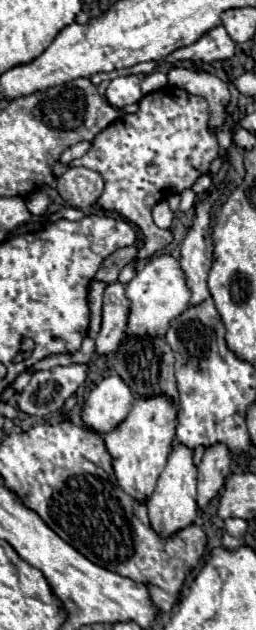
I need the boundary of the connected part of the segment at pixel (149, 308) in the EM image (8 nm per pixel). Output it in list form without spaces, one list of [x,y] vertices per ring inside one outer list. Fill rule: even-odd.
[[[154,256],[150,262],[146,262],[132,282],[126,284],[126,296],[130,300],[130,312],[128,312],[128,326],[126,334],[136,338],[160,338],[168,332],[172,318],[180,316],[188,308],[190,292],[184,282],[184,274],[180,270],[180,264],[172,256]]]

